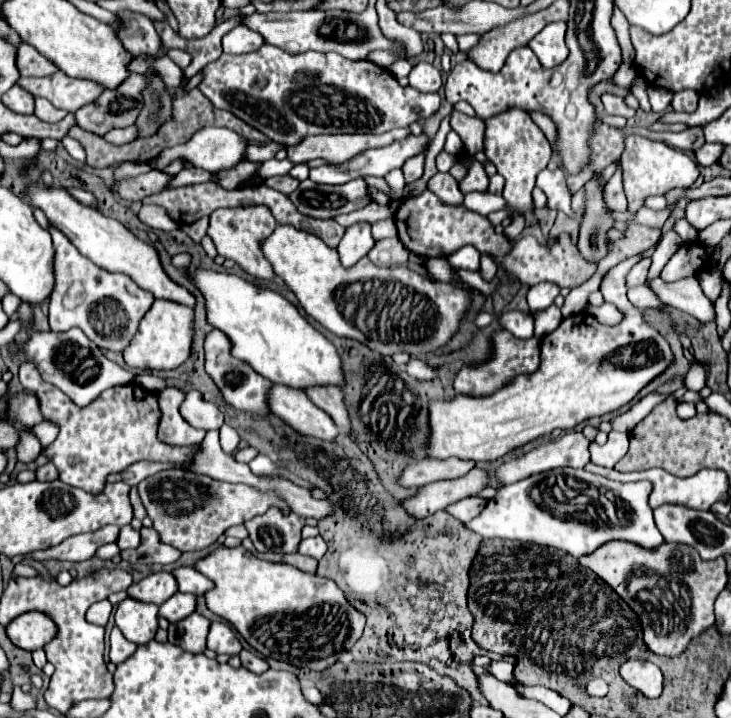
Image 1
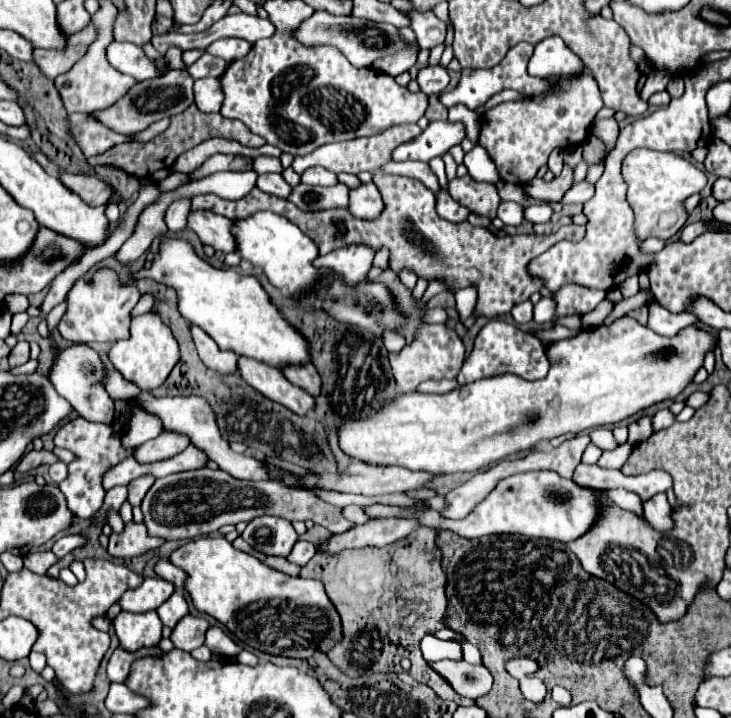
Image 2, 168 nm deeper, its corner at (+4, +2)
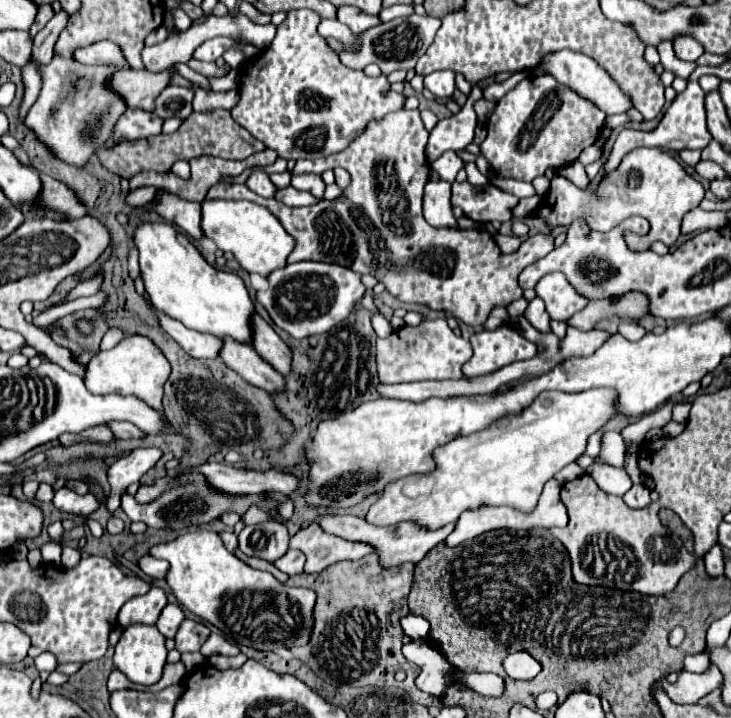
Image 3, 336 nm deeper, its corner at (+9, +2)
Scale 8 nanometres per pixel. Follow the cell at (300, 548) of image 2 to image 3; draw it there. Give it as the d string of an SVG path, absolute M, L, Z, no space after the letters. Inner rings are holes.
M287 550L285 556L281 556L281 558L275 562L275 566L277 566L281 572L289 574L289 576L301 574L301 572L303 572L303 564L305 564L305 554L303 554L303 552L297 552L297 550Z

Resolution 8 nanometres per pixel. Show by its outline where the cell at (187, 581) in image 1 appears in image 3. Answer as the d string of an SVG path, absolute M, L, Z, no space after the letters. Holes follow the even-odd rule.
M143 556L143 558L139 560L139 568L141 568L147 576L151 576L151 578L155 578L155 580L161 580L161 578L167 576L169 564L167 564L165 560L157 560L157 558L153 558L153 556Z

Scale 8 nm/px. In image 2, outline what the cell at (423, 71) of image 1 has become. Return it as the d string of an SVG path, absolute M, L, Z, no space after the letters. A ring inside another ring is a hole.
M426 66L418 74L418 84L420 84L422 92L426 92L428 96L444 92L448 82L450 82L450 76L448 76L446 68L442 68L442 66Z

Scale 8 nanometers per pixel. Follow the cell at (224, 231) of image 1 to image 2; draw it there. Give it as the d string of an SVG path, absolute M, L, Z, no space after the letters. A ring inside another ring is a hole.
M198 210L198 212L188 214L188 228L200 236L202 244L212 246L214 250L220 250L220 252L236 250L234 236L230 234L230 228L232 228L230 218L218 216L214 212Z

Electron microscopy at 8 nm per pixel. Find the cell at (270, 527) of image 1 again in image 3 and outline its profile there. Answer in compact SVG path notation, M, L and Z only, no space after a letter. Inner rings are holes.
M261 522L245 526L239 532L239 550L247 556L257 556L269 562L281 558L289 548L289 534L281 522Z

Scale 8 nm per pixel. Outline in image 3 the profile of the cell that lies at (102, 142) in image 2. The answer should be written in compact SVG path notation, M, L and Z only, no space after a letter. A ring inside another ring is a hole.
M139 108L123 112L123 116L115 122L115 128L113 128L115 132L113 132L111 140L103 146L103 150L111 148L119 138L137 140L137 138L159 134L161 124L163 124L163 120L159 116L151 116L151 112L145 112L145 110L139 110Z

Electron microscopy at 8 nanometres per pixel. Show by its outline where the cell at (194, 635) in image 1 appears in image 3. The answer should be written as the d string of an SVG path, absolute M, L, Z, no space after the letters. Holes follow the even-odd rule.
M183 620L175 634L175 648L183 652L199 652L201 644L207 640L209 628L195 620Z

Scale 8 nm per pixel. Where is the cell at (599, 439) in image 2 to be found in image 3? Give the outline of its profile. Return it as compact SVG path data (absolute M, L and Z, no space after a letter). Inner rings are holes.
M605 432L601 438L601 452L599 458L609 464L621 464L625 452L625 442L617 432Z

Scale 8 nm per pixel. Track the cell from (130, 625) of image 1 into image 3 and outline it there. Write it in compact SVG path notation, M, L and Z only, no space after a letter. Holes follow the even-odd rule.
M131 624L121 632L115 646L115 666L135 684L155 684L167 658L165 638L157 626Z

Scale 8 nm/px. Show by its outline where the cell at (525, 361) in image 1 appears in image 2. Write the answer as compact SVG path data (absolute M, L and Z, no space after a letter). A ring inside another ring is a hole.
M490 320L476 336L474 350L468 354L464 366L458 374L458 382L470 384L470 382L476 382L480 378L490 378L490 376L506 374L506 372L522 376L526 380L538 380L538 378L544 378L548 374L548 368L550 368L550 362L544 354L542 342L534 334L524 332L518 326L506 324L502 320Z

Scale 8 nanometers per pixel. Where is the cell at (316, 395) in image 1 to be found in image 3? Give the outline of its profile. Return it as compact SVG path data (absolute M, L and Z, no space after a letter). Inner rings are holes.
M255 314L253 318L253 348L279 374L287 376L289 372L293 372L293 366L291 366L293 356L289 346L275 334L275 330L259 314Z

